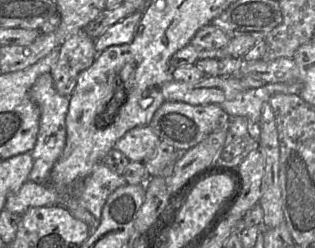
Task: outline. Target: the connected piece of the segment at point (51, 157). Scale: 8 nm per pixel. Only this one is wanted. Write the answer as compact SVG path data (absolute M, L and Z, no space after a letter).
M44 73L37 78L30 89L30 96L39 109L39 130L36 143L30 152L33 166L28 180L35 183L48 183L51 171L66 145L66 116L69 107L69 97L58 94L54 87L51 73Z

